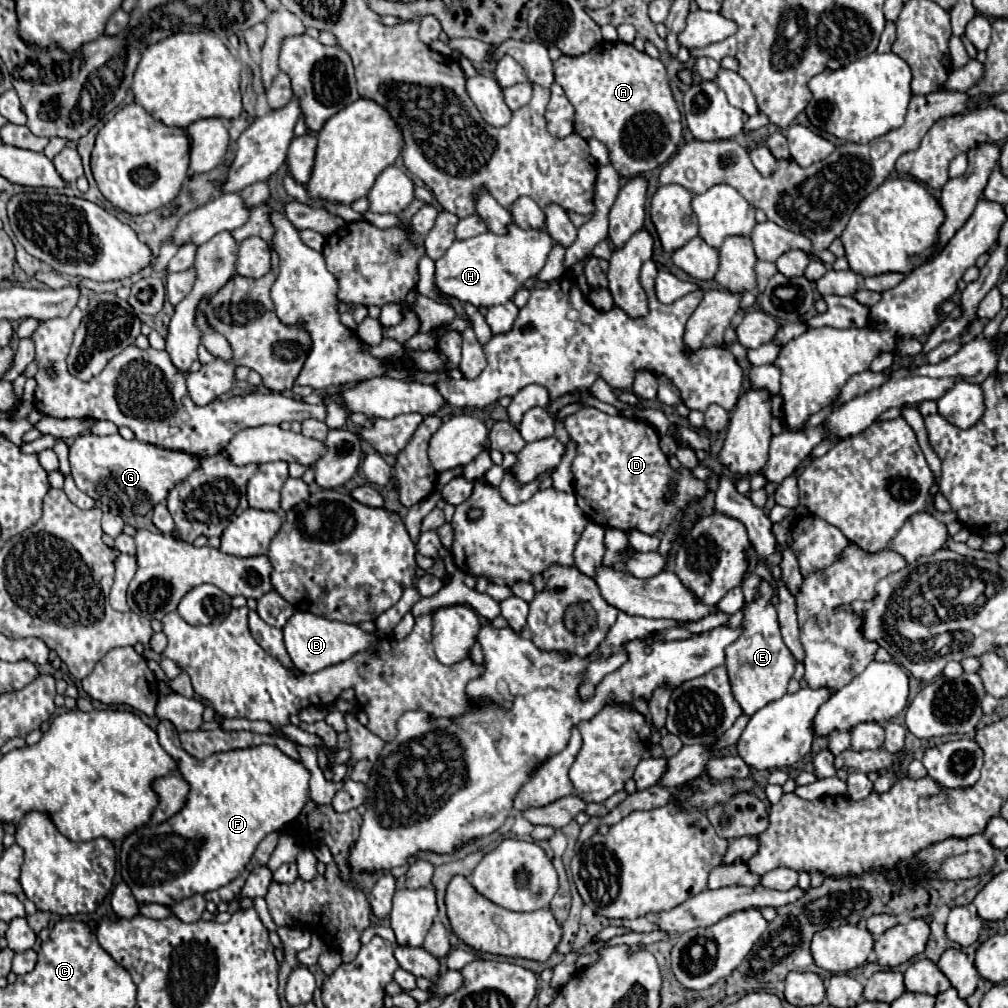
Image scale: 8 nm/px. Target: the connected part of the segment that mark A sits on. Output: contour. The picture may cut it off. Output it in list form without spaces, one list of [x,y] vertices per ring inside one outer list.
[[[601,42],[597,44],[595,48],[591,48],[587,54],[581,54],[581,56],[561,56],[559,60],[553,62],[553,70],[555,70],[555,82],[565,90],[567,98],[571,100],[573,108],[575,108],[575,132],[579,136],[583,136],[585,140],[589,138],[597,138],[599,142],[603,142],[609,150],[609,156],[611,156],[611,164],[613,168],[621,174],[621,176],[637,176],[637,174],[643,174],[647,170],[653,170],[657,166],[661,166],[663,162],[667,162],[671,158],[671,154],[677,150],[677,144],[681,140],[681,114],[677,110],[677,104],[673,100],[673,92],[671,92],[671,86],[669,86],[669,78],[667,78],[667,70],[663,66],[661,60],[657,58],[651,58],[647,56],[645,52],[639,52],[633,44],[625,44],[625,42]]]

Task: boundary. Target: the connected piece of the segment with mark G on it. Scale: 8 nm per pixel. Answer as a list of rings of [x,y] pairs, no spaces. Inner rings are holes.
[[[85,432],[69,448],[71,472],[81,472],[81,476],[73,476],[77,488],[89,494],[93,500],[109,506],[111,512],[125,516],[149,514],[167,498],[169,490],[197,470],[203,460],[205,456],[185,454],[183,450],[165,450],[137,438],[125,440],[119,434],[101,438]]]

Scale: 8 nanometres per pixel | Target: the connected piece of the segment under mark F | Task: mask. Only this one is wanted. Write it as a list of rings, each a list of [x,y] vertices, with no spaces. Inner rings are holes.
[[[159,720],[157,736],[161,746],[169,752],[169,756],[179,760],[179,772],[191,786],[187,806],[159,826],[143,826],[133,834],[129,834],[123,840],[119,864],[121,864],[121,876],[131,888],[137,902],[173,904],[175,900],[189,898],[193,894],[205,894],[217,890],[229,884],[233,878],[237,878],[245,870],[257,844],[267,834],[283,830],[297,818],[297,814],[301,814],[305,802],[309,800],[311,772],[305,768],[301,760],[293,760],[285,756],[281,750],[277,750],[277,746],[267,746],[267,744],[231,752],[219,752],[205,760],[195,760],[181,746],[177,746],[179,736],[173,722],[169,720]]]

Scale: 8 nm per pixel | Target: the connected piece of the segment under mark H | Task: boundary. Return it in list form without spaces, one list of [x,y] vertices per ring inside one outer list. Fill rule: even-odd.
[[[509,224],[507,234],[485,232],[467,240],[455,240],[445,256],[435,262],[435,286],[447,296],[471,302],[477,308],[507,302],[525,280],[535,278],[541,272],[553,244],[547,230],[523,230],[517,224]]]

